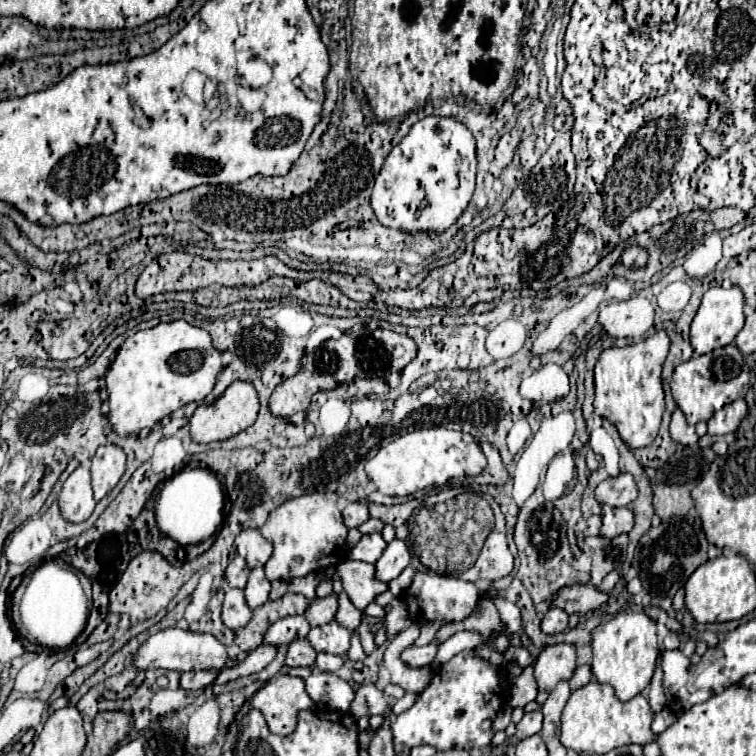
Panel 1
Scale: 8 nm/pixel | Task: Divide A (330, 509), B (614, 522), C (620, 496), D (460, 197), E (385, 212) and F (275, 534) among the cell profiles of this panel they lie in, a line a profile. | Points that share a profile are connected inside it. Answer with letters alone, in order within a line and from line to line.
A F
B
C
D E

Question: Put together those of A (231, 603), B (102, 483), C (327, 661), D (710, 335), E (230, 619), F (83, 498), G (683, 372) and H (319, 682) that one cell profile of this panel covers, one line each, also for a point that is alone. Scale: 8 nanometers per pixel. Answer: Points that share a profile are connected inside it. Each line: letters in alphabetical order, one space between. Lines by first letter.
A E
B
C
D
F
G
H

